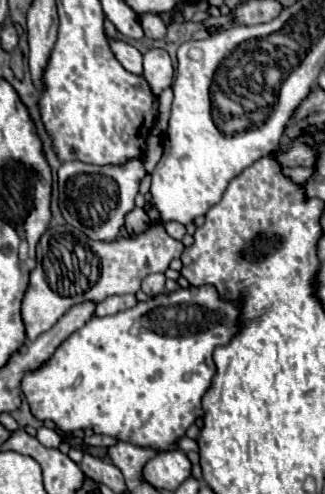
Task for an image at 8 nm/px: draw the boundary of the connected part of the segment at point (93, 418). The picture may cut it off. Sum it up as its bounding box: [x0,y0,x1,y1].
[21,287,237,449]

